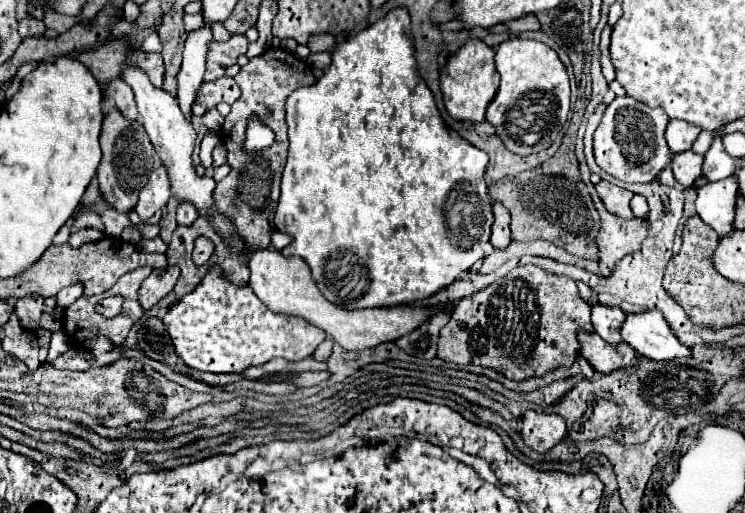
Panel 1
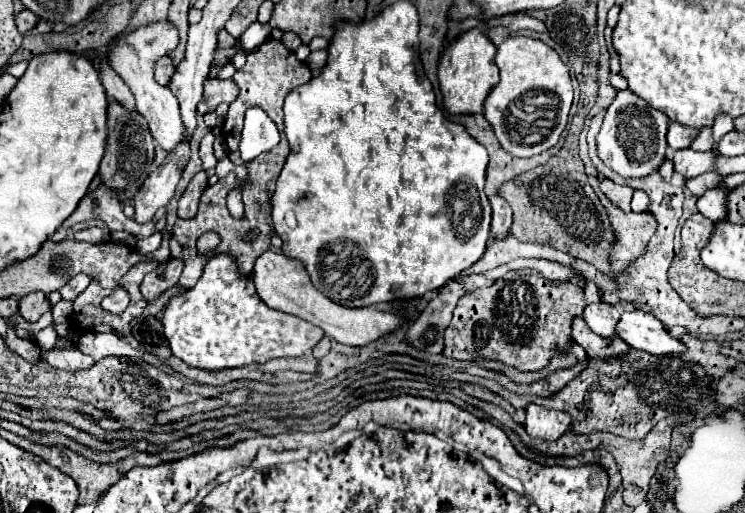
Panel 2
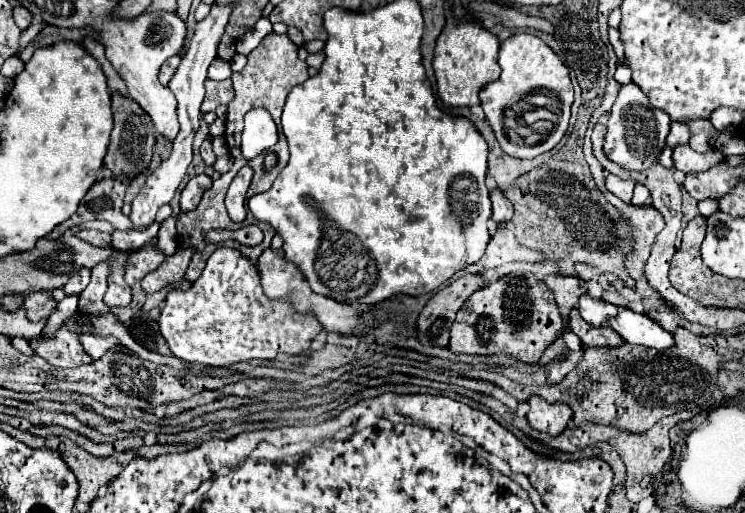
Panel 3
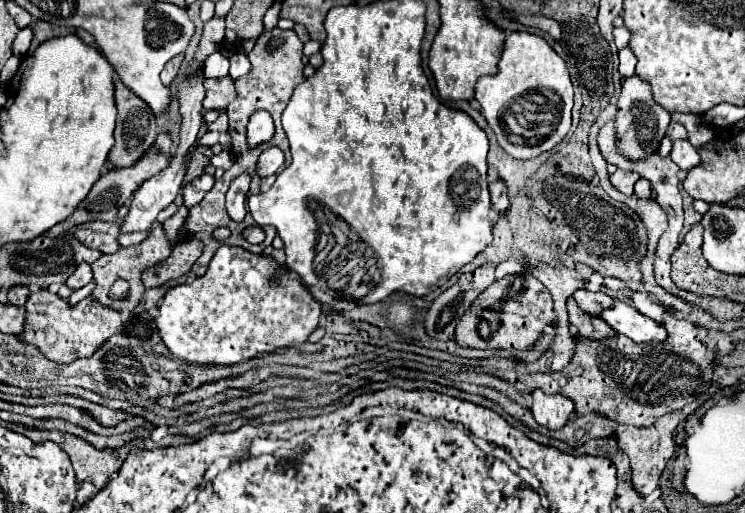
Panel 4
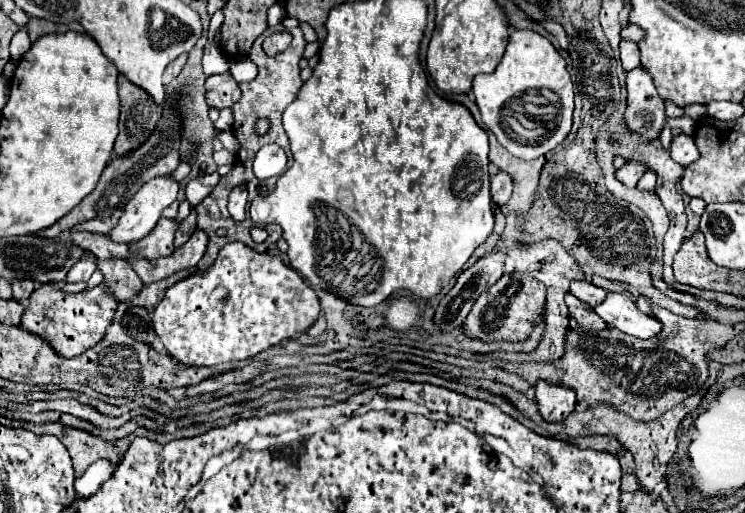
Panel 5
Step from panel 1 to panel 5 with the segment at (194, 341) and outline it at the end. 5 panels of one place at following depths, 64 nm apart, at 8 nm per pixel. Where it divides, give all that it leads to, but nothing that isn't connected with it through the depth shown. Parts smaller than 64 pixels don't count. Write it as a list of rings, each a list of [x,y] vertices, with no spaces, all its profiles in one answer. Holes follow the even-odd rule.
[[[232,242],[220,250],[208,270],[198,270],[166,290],[164,298],[152,312],[152,324],[164,348],[176,362],[190,366],[214,366],[230,360],[252,358],[270,346],[278,346],[282,340],[296,340],[318,320],[318,312],[320,302],[316,294],[296,270],[286,266],[274,254],[260,254],[246,244]]]

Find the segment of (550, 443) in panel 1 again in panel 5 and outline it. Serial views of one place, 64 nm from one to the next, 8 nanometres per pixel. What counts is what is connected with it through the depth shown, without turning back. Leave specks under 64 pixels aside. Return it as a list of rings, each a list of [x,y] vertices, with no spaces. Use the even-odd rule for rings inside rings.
[[[548,382],[536,384],[536,404],[538,412],[546,422],[564,422],[564,418],[576,406],[576,394],[570,388],[554,386]]]

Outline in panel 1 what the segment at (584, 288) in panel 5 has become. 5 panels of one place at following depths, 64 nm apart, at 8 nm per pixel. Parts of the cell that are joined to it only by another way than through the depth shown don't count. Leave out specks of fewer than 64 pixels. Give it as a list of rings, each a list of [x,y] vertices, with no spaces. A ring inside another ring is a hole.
[[[602,304],[592,306],[594,332],[610,344],[622,342],[620,328],[622,328],[624,320],[626,320],[626,312],[620,306],[602,306]]]

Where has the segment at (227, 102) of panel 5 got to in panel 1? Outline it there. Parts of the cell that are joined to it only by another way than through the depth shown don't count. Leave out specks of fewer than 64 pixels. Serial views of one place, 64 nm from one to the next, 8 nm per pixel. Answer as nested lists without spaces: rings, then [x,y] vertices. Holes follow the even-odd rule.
[[[222,76],[220,80],[206,82],[200,86],[200,92],[196,94],[196,104],[192,104],[192,114],[202,116],[206,110],[214,108],[220,102],[234,104],[240,98],[240,88],[234,82],[234,78]]]

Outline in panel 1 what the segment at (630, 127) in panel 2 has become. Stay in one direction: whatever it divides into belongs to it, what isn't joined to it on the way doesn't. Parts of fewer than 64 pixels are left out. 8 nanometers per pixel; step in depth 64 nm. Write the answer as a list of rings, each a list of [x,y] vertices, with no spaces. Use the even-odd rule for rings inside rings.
[[[630,96],[614,98],[606,106],[600,126],[594,132],[594,160],[596,164],[608,172],[610,176],[624,182],[652,182],[658,174],[670,164],[672,152],[668,152],[668,144],[664,140],[664,130],[668,124],[668,116],[664,112],[656,112],[642,102],[638,104]]]

